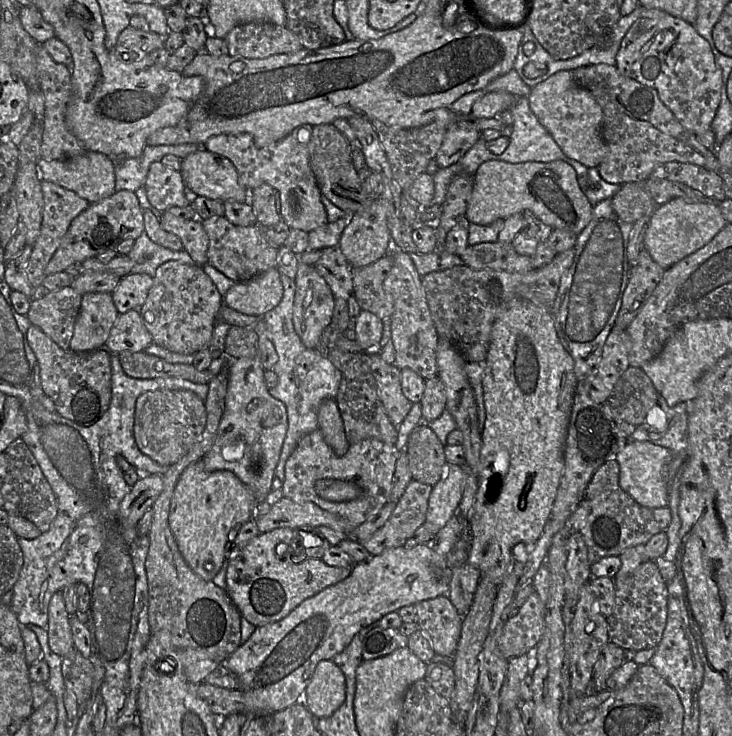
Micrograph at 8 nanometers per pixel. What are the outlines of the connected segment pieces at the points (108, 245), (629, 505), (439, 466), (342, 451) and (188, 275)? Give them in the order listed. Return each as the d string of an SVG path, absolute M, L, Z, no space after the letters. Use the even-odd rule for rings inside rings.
M132 191L114 192L110 197L91 203L71 222L61 244L46 266L45 275L68 271L89 258L96 258L107 249L116 248L124 240L137 239L145 232L143 218L143 209Z
M617 459L608 460L596 470L585 492L589 515L580 533L587 545L588 559L591 565L603 557L620 556L628 548L646 545L654 535L666 531L672 520L672 513L668 506L648 508L636 502L621 488L619 477L620 466Z
M427 423L412 430L404 451L414 480L434 487L443 478L448 466L444 446Z
M336 398L326 399L319 406L318 429L335 455L342 457L347 453L350 444Z
M168 261L157 268L153 277L153 285L149 290L145 303L139 309L139 313L154 344L176 353L195 354L209 348L221 306L221 295L212 280L204 272L202 266Z

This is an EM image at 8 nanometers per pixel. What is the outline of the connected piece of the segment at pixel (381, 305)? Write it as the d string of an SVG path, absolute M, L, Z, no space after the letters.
M388 253L370 265L351 268L353 295L361 310L369 311L382 320L394 312L393 299L383 288L393 263L393 256Z

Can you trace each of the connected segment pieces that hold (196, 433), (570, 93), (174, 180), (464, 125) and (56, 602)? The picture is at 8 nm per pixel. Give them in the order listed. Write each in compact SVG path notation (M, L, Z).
M189 390L144 392L136 400L134 439L139 450L162 466L171 466L200 439L206 425L204 401Z
M569 70L558 71L531 89L529 106L563 153L587 168L598 167L608 154L601 134L603 113L593 95L578 86Z
M160 161L150 165L144 188L151 205L161 213L171 207L190 205L185 197L185 183L181 173Z
M460 119L450 125L435 156L438 167L445 168L456 163L480 137L481 132L472 119Z
M57 591L51 597L48 605L46 631L49 648L60 657L64 657L74 649L69 616L65 609L62 591Z

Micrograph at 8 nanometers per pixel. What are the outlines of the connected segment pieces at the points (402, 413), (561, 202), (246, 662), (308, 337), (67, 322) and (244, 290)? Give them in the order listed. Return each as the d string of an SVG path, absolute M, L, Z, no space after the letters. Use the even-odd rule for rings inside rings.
M369 352L371 371L376 380L379 398L392 424L398 428L413 405L403 394L401 370L386 363L379 352Z
M488 160L478 167L473 177L473 190L465 214L470 223L485 226L498 219L504 220L513 214L529 210L552 229L568 230L578 236L592 219L593 206L578 184L575 169L562 160L516 164L500 160Z
M431 544L389 548L366 562L355 563L352 568L347 578L305 599L286 617L256 627L251 637L222 663L236 675L238 690L244 693L247 714L251 717L278 712L303 701L301 699L317 664L321 660L331 660L342 652L363 627L404 606L447 595L449 591L451 570L447 568L446 557L437 554ZM436 569L442 569L443 575L437 574Z
M300 261L295 284L294 329L307 348L316 349L323 330L332 321L335 297L316 269Z
M70 286L49 291L41 299L31 300L27 318L60 348L70 349L81 301L82 295Z
M271 268L244 282L236 282L227 292L226 305L245 315L262 318L282 300L281 274Z

